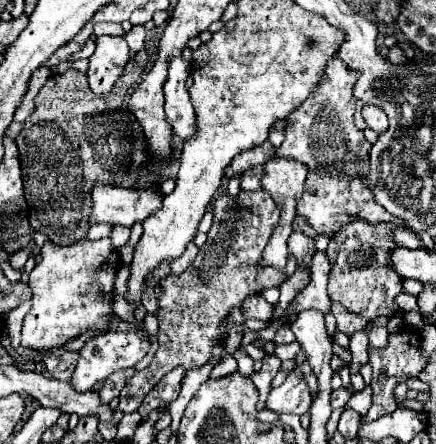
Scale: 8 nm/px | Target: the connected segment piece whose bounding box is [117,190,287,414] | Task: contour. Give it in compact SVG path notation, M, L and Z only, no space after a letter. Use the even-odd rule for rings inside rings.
M223 190L215 202L213 202L213 224L207 232L207 242L199 248L199 254L195 258L195 262L181 274L169 274L169 278L161 280L163 286L163 296L159 298L159 312L157 312L157 320L159 320L159 350L155 354L155 358L151 360L151 364L145 370L137 370L135 376L125 384L125 388L121 390L119 396L119 410L123 414L131 414L135 412L143 398L151 392L151 388L173 368L183 366L185 370L189 368L199 368L201 364L205 364L211 358L213 346L221 342L221 322L231 314L231 308L241 308L243 300L247 296L255 296L259 294L265 286L281 286L287 276L285 272L277 270L275 266L261 266L261 258L263 258L263 248L269 240L269 236L273 234L275 226L279 224L279 210L273 202L273 198L265 192L265 190L257 190L255 192L255 206L247 204L247 198L251 196L251 192L239 192L237 198L231 198L227 190ZM253 270L261 270L261 274L265 274L265 278L257 278L257 282L253 282Z

